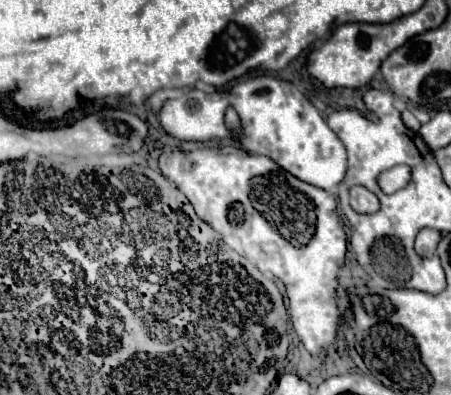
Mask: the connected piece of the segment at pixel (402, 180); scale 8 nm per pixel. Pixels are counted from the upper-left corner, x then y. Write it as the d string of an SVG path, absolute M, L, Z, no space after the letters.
M394 166L390 168L388 172L384 172L380 176L380 188L386 192L386 194L392 194L396 192L398 188L406 186L410 180L410 168L408 166Z

